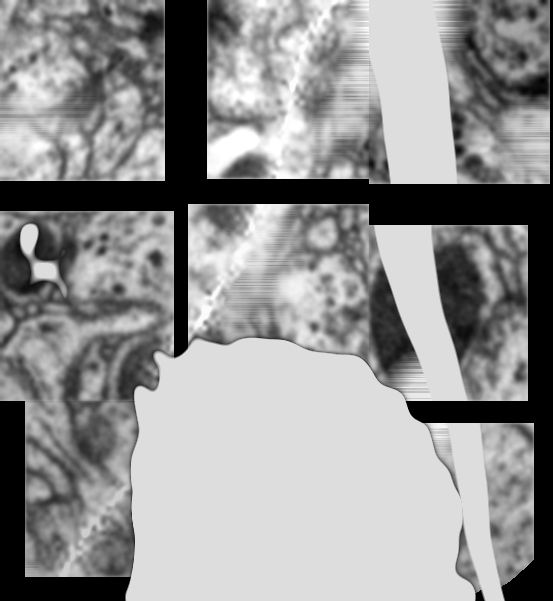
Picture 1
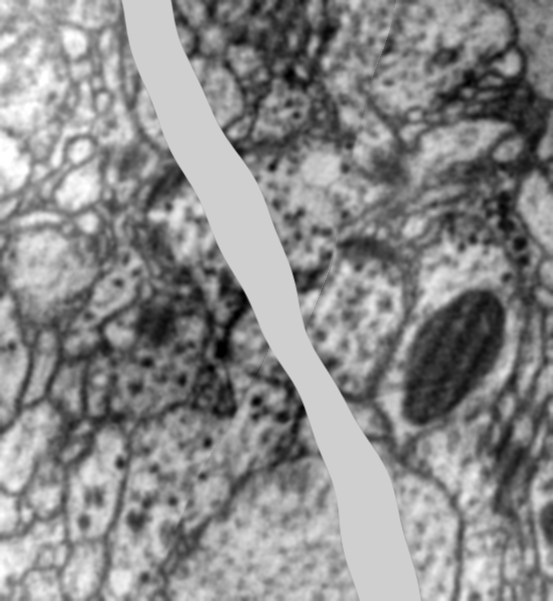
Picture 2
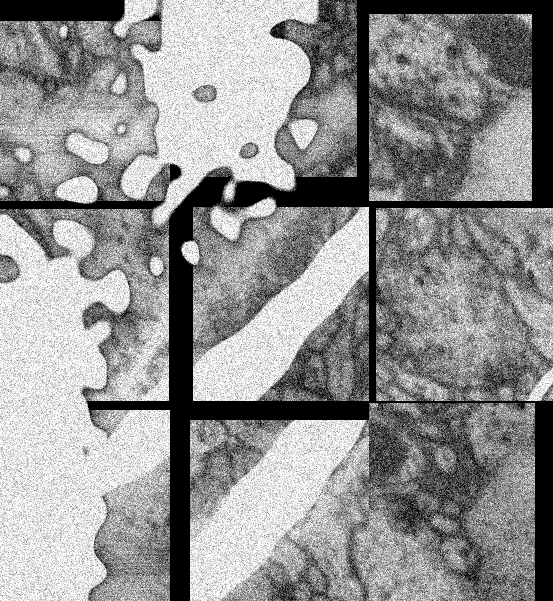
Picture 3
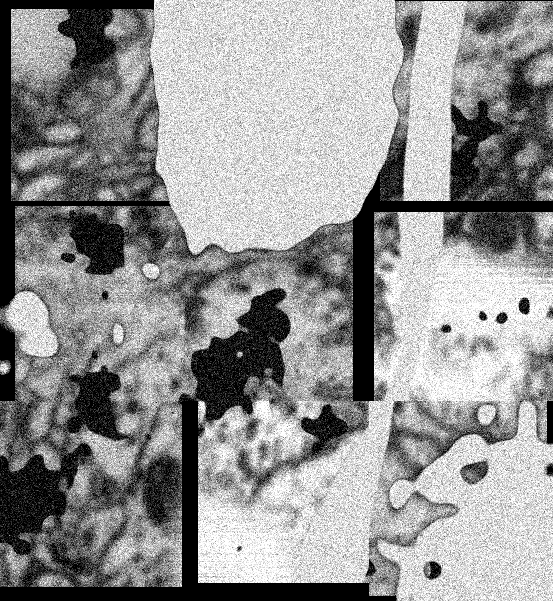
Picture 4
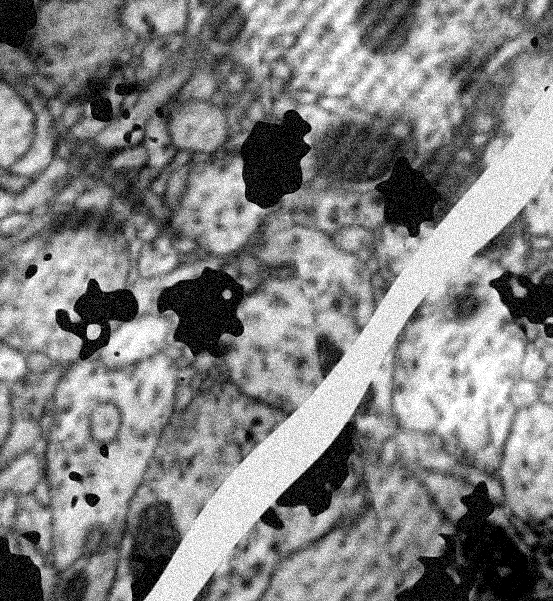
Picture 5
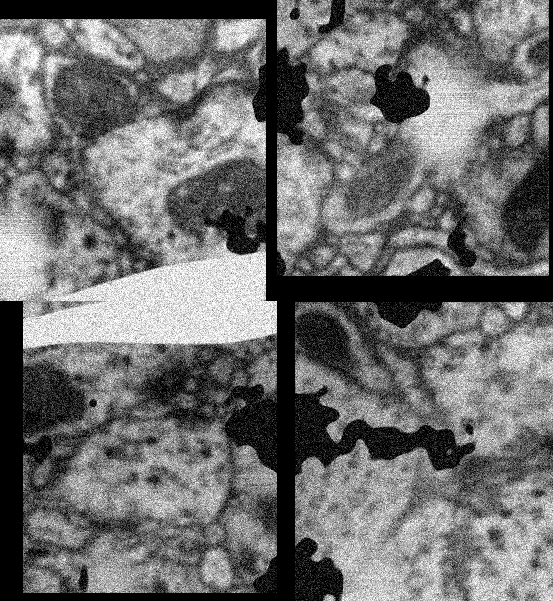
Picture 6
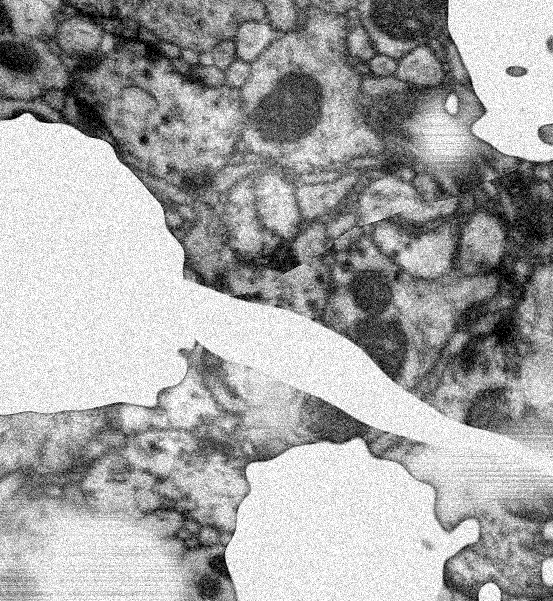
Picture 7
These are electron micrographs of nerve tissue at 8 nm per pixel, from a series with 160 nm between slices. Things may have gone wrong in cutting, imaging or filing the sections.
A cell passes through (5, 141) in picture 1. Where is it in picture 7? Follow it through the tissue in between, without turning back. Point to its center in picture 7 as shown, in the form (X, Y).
(482, 244)

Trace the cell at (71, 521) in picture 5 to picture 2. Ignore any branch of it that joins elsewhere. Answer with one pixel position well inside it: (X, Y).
(95, 483)

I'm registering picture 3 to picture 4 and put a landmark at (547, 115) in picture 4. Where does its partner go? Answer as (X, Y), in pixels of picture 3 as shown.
(480, 512)

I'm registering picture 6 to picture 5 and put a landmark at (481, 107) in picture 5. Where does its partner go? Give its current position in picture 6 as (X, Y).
(176, 93)

